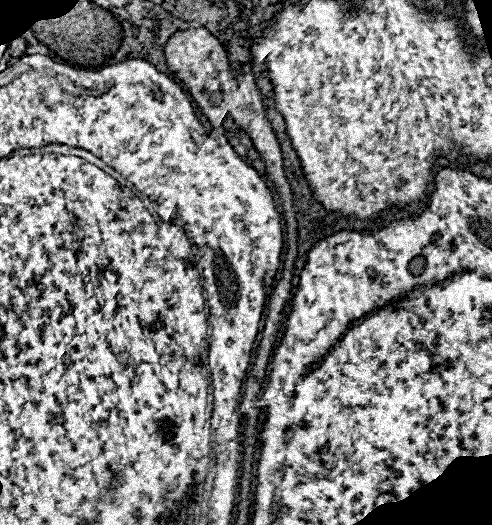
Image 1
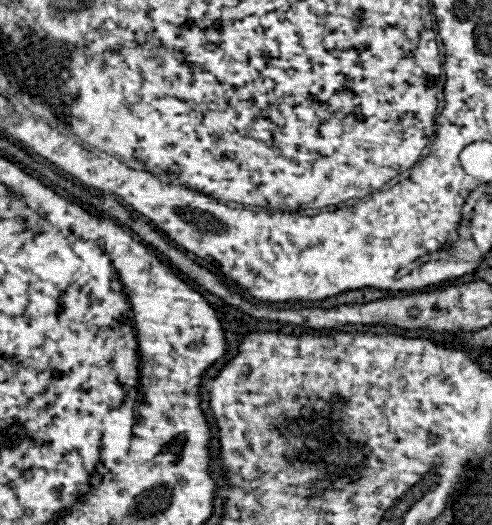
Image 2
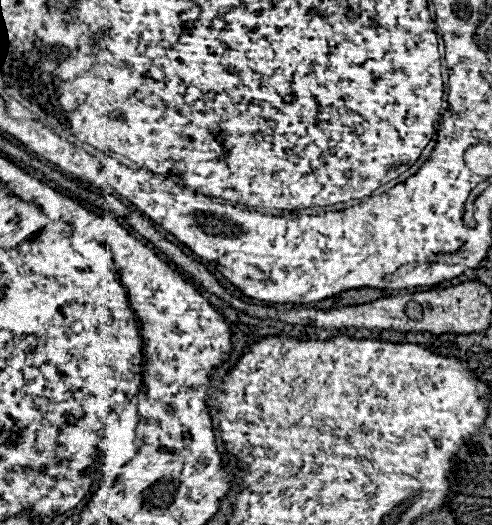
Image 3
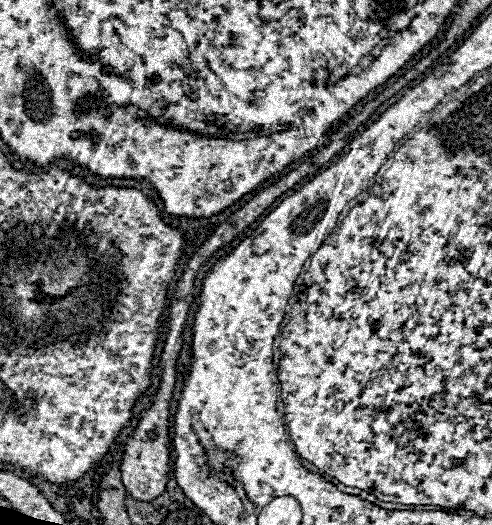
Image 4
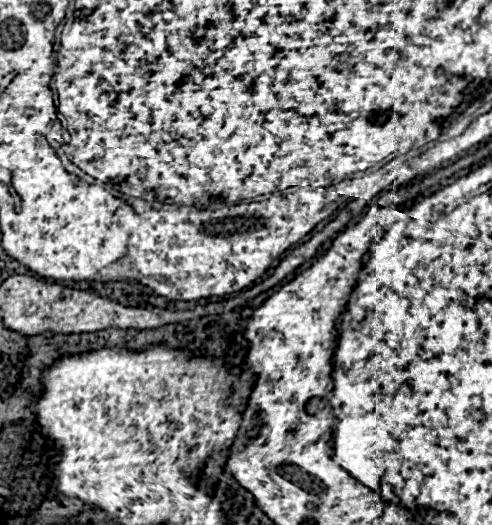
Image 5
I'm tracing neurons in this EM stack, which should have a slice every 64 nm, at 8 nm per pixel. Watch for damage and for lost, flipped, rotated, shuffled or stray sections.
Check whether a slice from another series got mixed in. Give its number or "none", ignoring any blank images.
none

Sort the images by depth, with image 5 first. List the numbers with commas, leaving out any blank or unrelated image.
5, 1, 3, 2, 4

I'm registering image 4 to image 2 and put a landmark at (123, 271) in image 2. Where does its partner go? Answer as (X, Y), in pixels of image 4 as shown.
(271, 142)

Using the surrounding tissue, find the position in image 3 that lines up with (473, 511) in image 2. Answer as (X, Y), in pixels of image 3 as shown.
(473, 511)

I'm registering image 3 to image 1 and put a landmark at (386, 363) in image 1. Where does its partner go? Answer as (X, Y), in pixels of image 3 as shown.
(93, 341)

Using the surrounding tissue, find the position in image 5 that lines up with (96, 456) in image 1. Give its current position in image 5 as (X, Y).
(376, 41)

